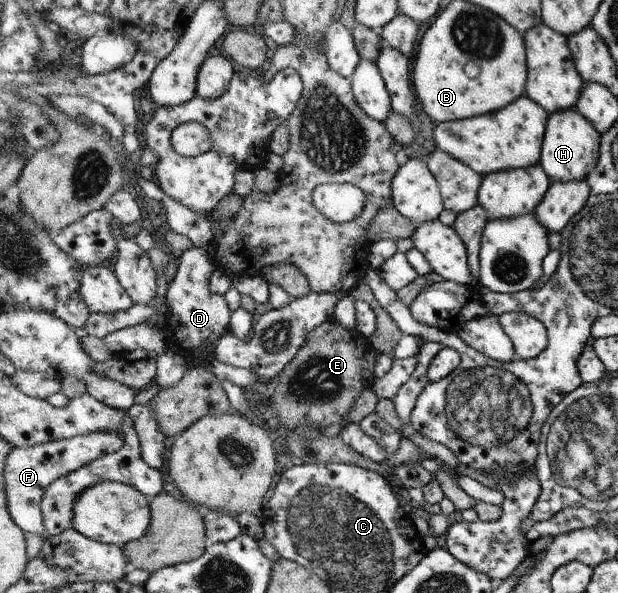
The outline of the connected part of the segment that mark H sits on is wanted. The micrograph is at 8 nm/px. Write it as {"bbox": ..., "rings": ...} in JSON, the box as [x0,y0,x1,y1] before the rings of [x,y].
{"bbox":[539,107,601,183],"rings":[[[576,107],[551,113],[545,125],[539,160],[539,164],[546,170],[551,183],[586,179],[587,175],[594,171],[595,165],[598,165],[599,159],[601,159],[601,134],[595,129],[595,125],[591,125],[587,117],[583,117]]]}

